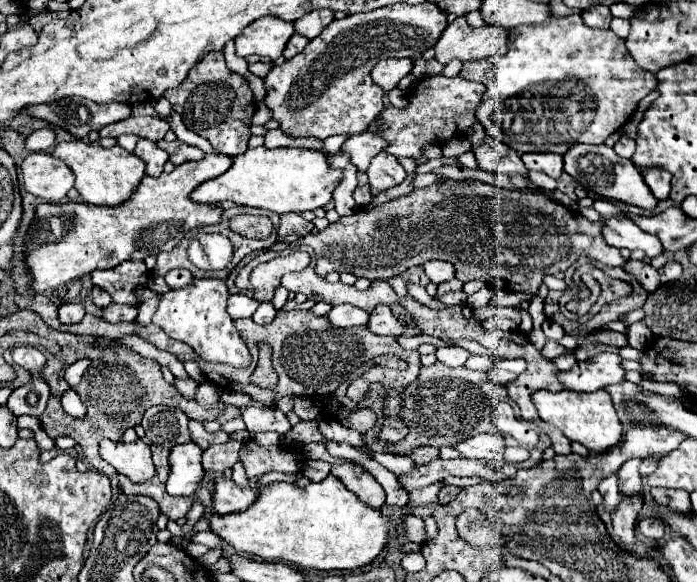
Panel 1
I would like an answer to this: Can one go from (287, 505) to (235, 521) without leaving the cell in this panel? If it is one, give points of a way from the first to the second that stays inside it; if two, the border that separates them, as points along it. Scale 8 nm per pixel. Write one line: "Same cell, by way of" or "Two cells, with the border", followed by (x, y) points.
Same cell, by way of (261, 505)

